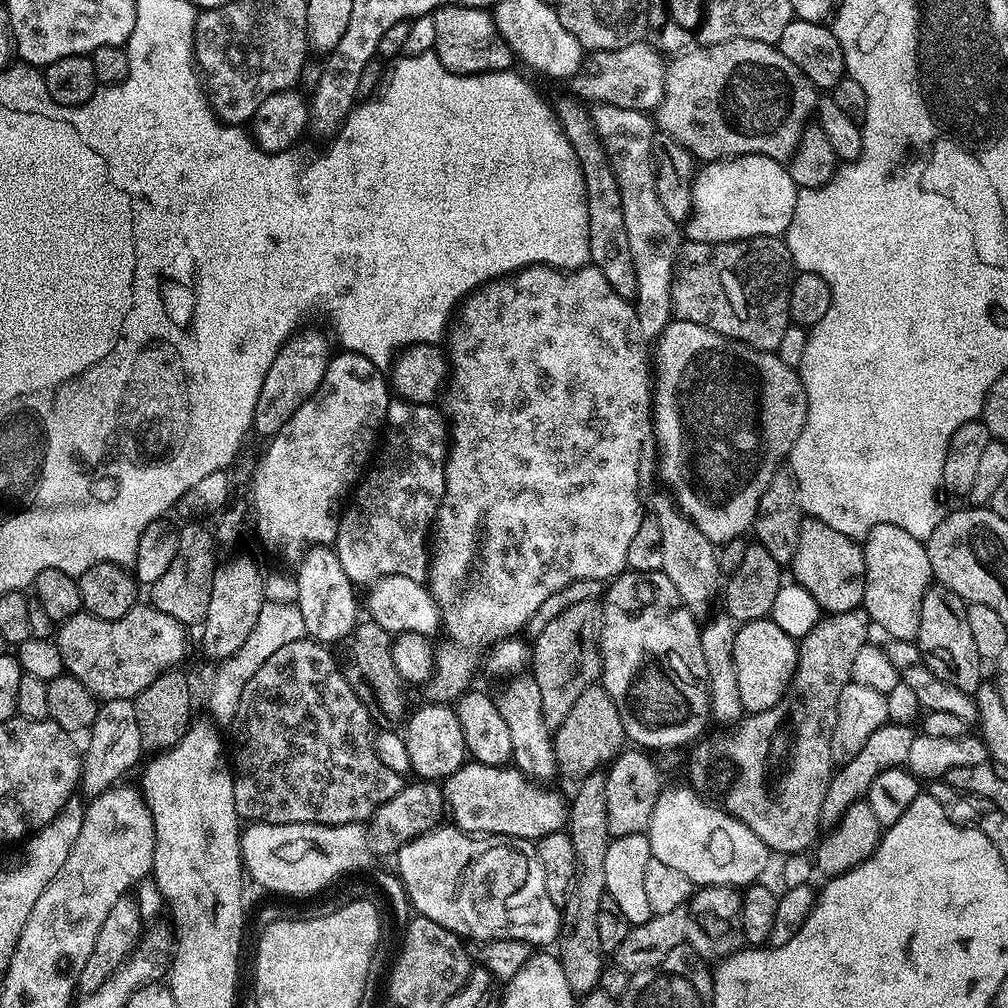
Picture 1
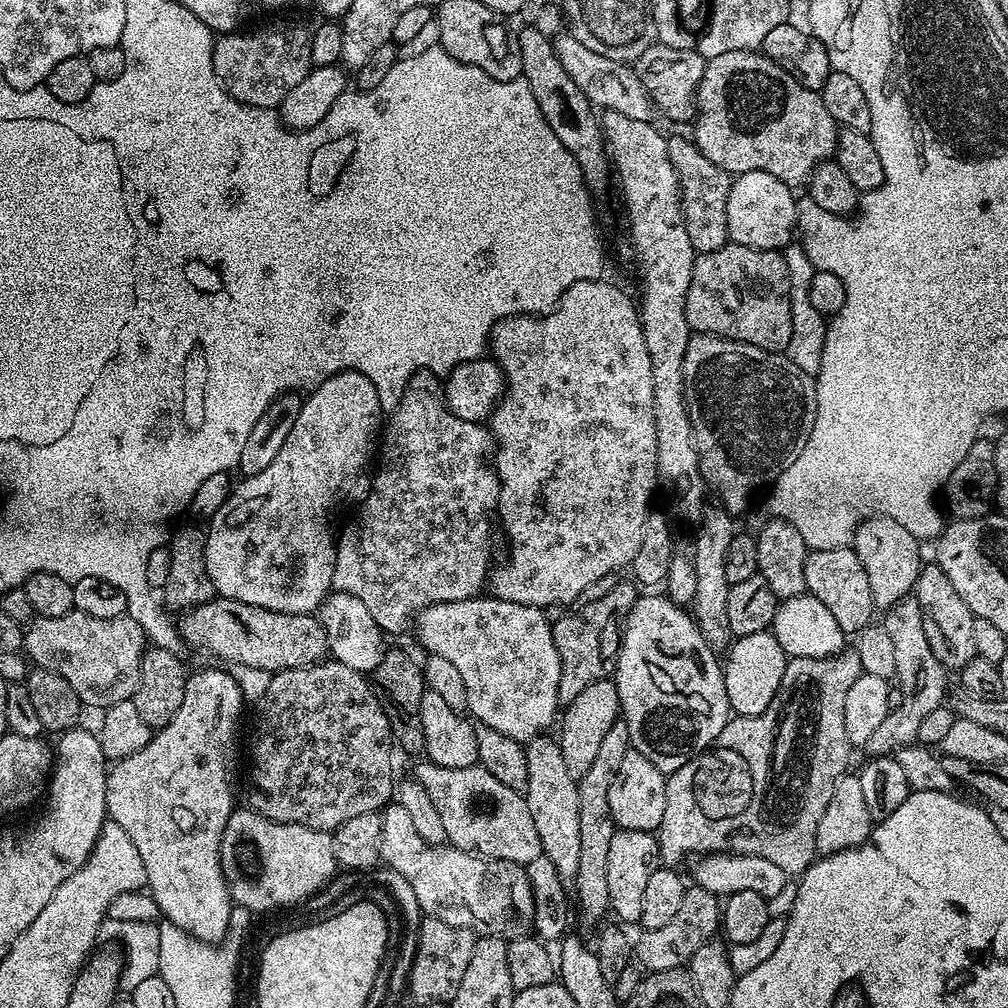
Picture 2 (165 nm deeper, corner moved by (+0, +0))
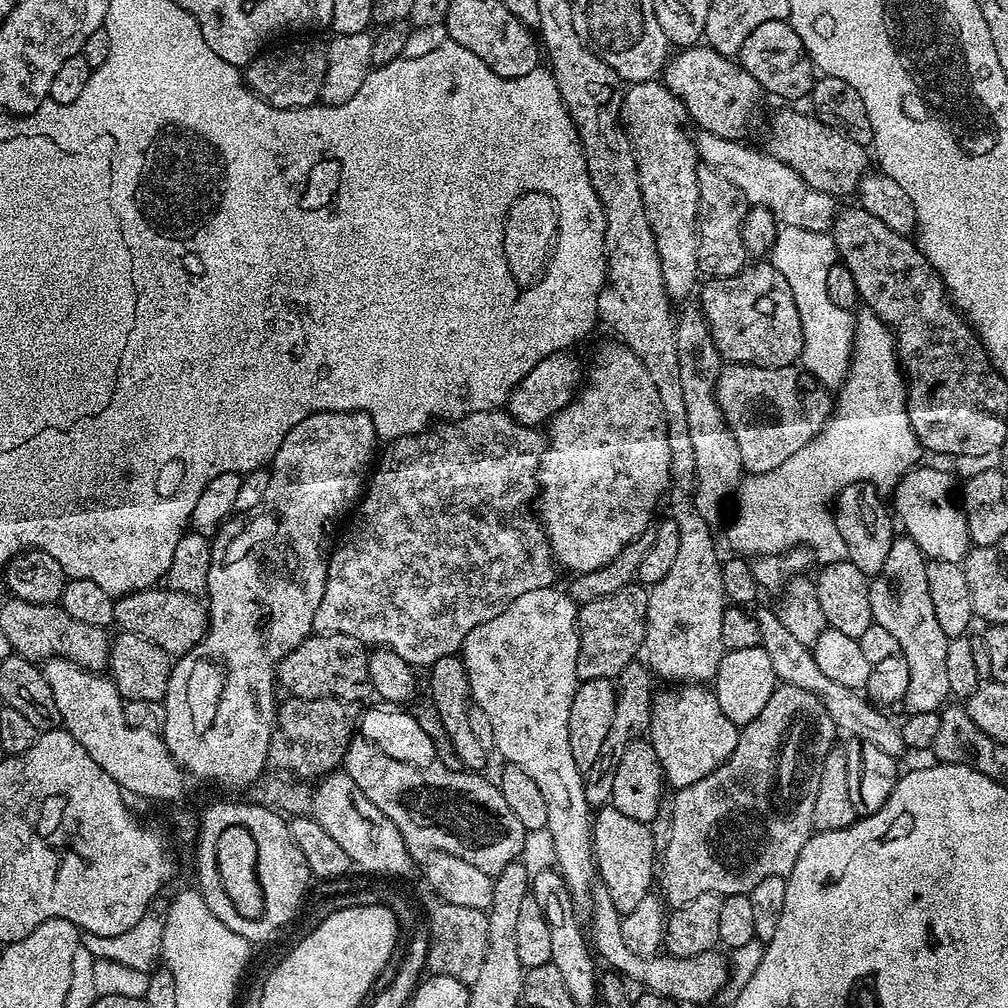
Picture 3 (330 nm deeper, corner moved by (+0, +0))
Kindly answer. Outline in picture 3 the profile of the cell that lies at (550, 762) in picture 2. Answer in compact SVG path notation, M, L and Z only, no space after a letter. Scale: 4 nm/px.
M603 890L595 891L592 896L590 907L591 906L592 934L590 930L590 940L593 949L599 956L599 959L602 962L604 960L608 964L606 966L610 967L613 971L618 972L618 974L635 978L638 982L642 982L647 991L656 992L660 996L665 996L677 1003L679 1003L679 1001L688 1004L708 1002L719 991L722 992L727 987L727 983L730 979L730 964L727 957L725 955L723 957L719 953L721 951L718 951L717 949L703 951L702 954L692 955L690 958L678 958L677 956L670 956L667 954L657 954L654 956L635 954L634 950L632 950L622 939L621 913L619 913L613 903L610 902L608 892Z

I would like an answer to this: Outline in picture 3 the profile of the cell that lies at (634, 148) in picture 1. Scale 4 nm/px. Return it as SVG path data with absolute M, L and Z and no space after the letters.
M659 79L647 80L646 82L638 82L631 85L630 92L636 97L625 99L624 105L620 107L620 118L624 126L624 131L628 133L630 142L632 143L632 149L636 155L636 165L638 166L638 182L642 186L642 202L646 206L646 218L650 218L650 230L654 230L654 242L658 246L658 258L662 262L662 282L666 286L668 291L668 299L672 302L678 302L678 300L684 300L688 295L693 292L697 287L696 276L701 275L700 267L698 266L698 254L696 253L696 215L698 214L698 170L696 165L698 163L698 157L696 154L696 142L695 139L684 129L684 120L686 124L686 113L684 110L684 103L680 101L671 90L666 87Z

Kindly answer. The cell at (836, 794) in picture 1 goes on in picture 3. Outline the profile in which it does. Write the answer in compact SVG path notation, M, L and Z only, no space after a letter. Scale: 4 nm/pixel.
M907 534L897 535L893 539L890 554L886 554L886 562L882 562L878 575L871 577L868 593L873 621L894 634L900 647L899 655L904 656L906 666L910 666L910 684L906 686L902 701L903 711L908 714L939 712L950 700L950 681L946 675L946 646L950 638L942 626L938 626L938 618L934 618L934 602L930 602L930 586L926 582L926 557Z

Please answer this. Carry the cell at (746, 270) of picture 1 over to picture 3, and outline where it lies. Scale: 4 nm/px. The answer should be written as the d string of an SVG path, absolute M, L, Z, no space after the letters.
M752 262L738 274L714 276L703 284L698 308L704 313L714 346L725 361L763 368L795 365L799 361L803 334L798 307L789 283L772 263Z

